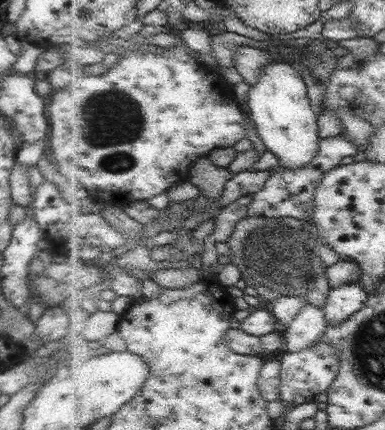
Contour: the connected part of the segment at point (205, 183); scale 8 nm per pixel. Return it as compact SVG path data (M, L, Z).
M209 156L197 159L192 170L191 182L198 186L198 195L213 200L221 200L227 183L235 173L228 168L219 168Z

